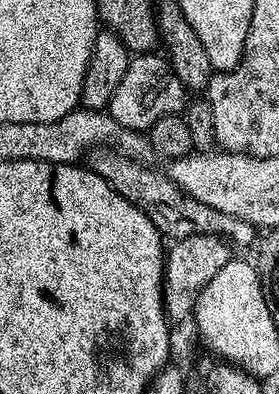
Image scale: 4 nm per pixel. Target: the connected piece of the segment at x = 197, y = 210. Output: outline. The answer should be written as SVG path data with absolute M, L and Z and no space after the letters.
M113 146L94 148L87 156L87 167L104 178L120 196L127 198L127 202L143 210L143 214L147 214L147 218L151 218L151 222L161 231L162 237L175 241L191 238L193 234L211 234L228 238L234 245L252 242L255 229L251 222L231 218L231 214L223 214L223 210L215 210L215 206L207 206L191 198L164 171L156 172L141 163L145 162L127 156Z

